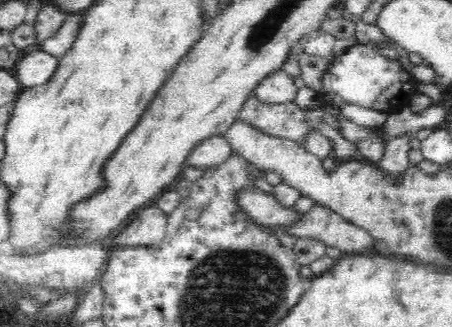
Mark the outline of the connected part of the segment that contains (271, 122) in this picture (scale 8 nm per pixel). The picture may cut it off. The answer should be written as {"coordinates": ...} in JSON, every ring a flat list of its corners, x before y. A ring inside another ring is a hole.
{"coordinates":[[253,94,243,104,237,119,261,133,293,140,302,146,312,130,299,106,263,103]]}

